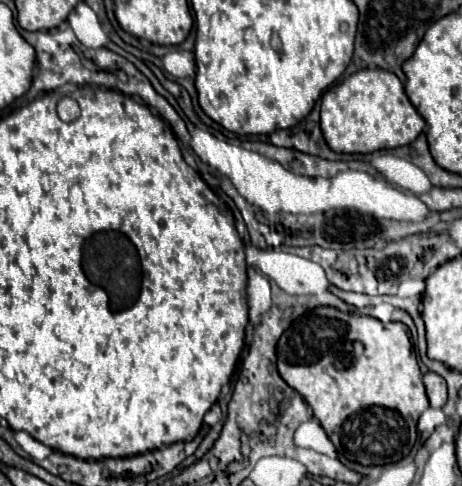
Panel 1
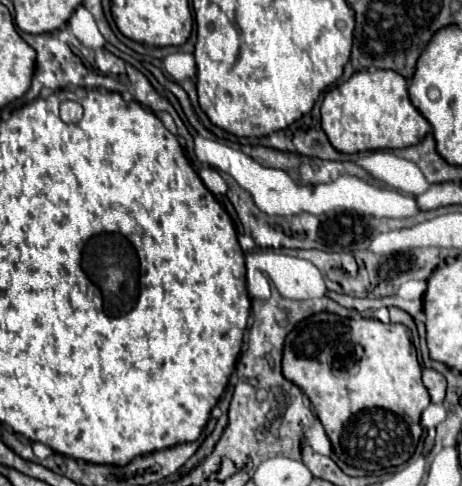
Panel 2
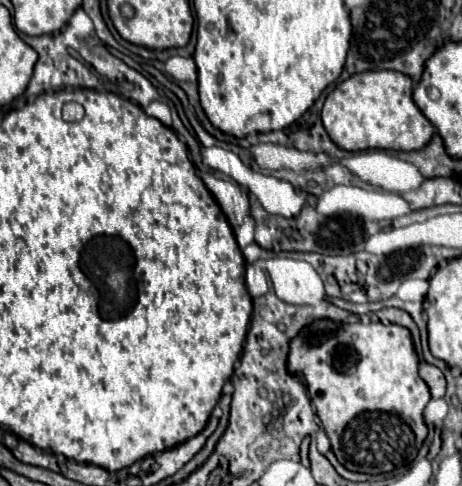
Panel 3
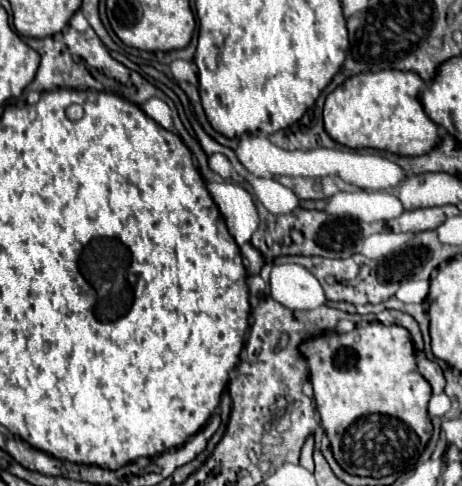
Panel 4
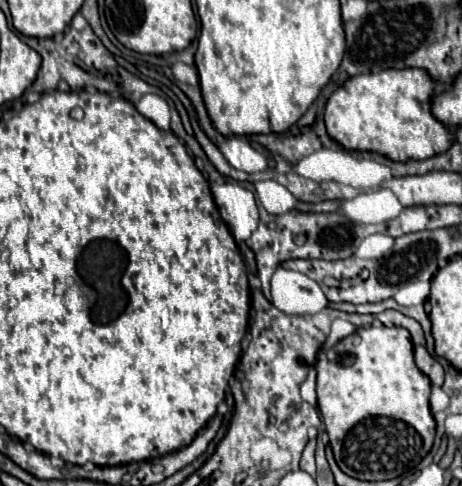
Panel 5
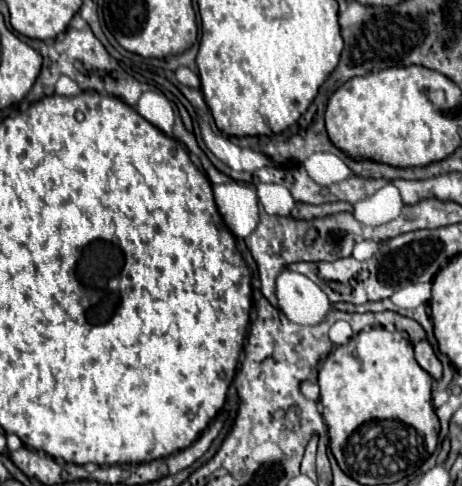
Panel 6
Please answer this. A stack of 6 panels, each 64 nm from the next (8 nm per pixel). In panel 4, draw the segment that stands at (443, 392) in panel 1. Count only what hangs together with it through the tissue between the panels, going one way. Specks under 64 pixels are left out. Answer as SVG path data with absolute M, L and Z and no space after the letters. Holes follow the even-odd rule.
M420 356L418 372L428 380L428 384L432 386L434 394L442 394L444 392L444 374L442 374L442 368L436 362Z

